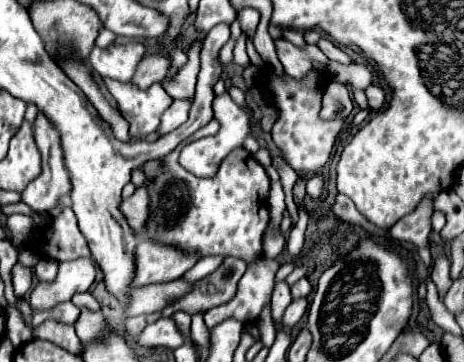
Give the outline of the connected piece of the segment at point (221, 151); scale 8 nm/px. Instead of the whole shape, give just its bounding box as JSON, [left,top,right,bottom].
[180,94,252,176]

